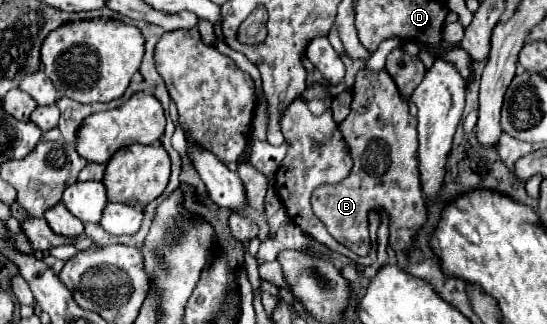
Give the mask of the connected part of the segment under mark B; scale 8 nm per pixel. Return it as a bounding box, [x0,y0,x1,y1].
[312,67,426,263]

